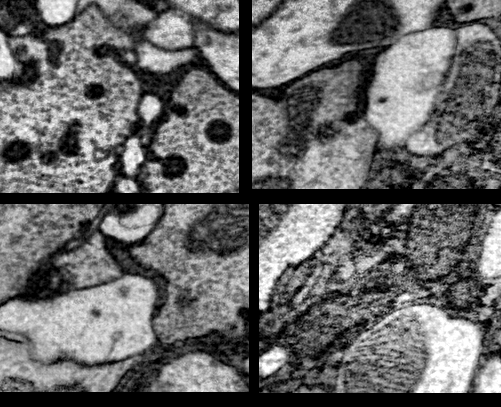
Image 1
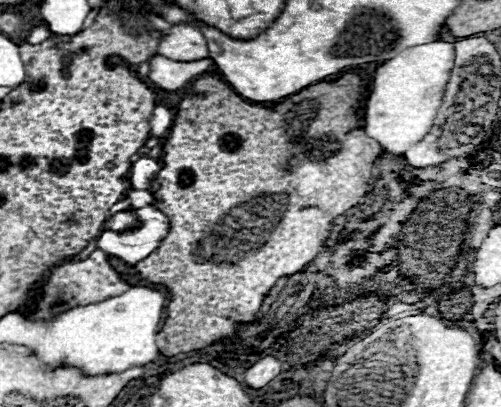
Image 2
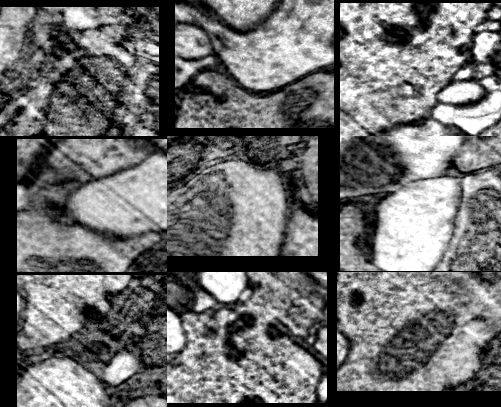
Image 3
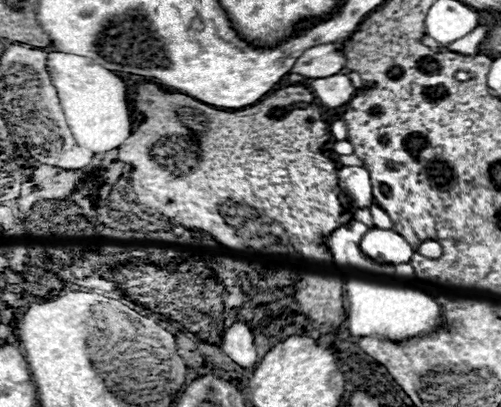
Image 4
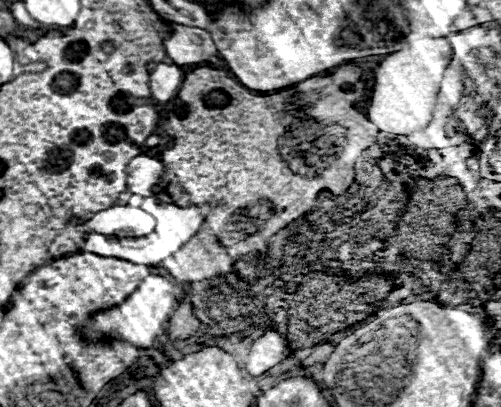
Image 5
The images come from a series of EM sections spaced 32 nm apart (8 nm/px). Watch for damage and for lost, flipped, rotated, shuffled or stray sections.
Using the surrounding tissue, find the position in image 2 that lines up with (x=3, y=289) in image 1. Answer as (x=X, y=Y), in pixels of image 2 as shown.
(x=5, y=304)

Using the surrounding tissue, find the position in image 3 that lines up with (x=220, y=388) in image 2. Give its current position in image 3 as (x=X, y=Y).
(x=79, y=385)

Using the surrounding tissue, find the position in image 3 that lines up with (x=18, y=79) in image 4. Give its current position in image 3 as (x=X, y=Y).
(x=492, y=203)

